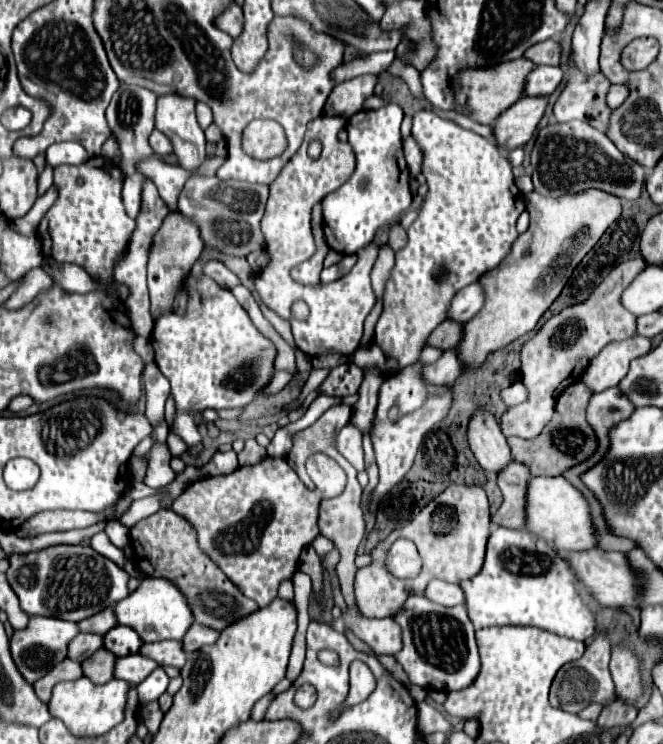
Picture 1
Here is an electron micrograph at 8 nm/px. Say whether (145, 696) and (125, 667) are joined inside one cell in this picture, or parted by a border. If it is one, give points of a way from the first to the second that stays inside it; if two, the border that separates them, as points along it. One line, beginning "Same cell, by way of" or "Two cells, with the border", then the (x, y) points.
Two cells, with the border (137, 687), (137, 685), (141, 684), (158, 666)

